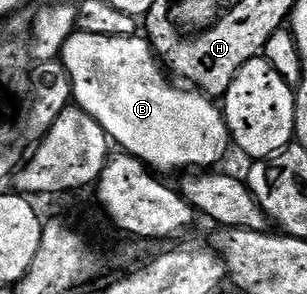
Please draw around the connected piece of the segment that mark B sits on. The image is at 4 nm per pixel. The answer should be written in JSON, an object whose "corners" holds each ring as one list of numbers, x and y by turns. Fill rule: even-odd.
{"corners":[[77,30,63,46,59,60,69,72,76,107,95,119,106,131,110,141,116,147,117,144,121,147,118,149,124,150,128,155,136,156,150,169,158,173,173,172,176,168,209,170,220,165,217,163,228,154,229,148,231,152,231,137,229,128,225,125,224,111,218,105,216,108,213,105,216,103,204,92,185,90,189,92,181,93,176,88,178,85,167,75,152,44,144,35,138,34,131,38,107,38,103,34,87,34]]}

